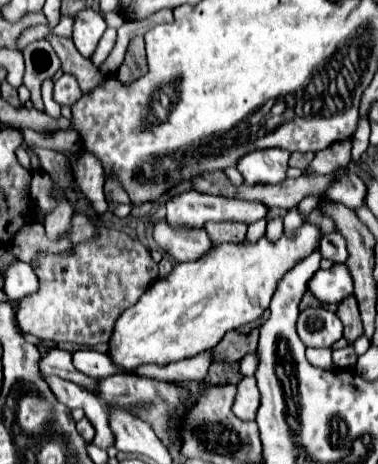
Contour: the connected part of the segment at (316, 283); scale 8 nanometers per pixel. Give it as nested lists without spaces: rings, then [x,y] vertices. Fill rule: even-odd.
[[[333,264],[329,270],[317,270],[307,282],[307,290],[321,304],[337,304],[353,294],[353,280],[345,264]]]

